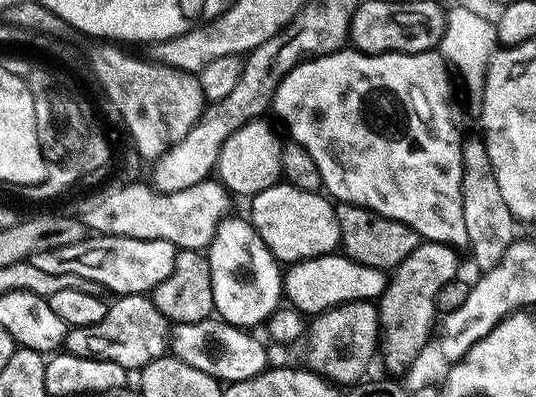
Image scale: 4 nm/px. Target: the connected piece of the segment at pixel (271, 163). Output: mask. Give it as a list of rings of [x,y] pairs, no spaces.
[[[262,118],[239,126],[239,130],[235,130],[235,134],[231,134],[231,138],[227,138],[219,150],[215,176],[234,197],[252,198],[255,194],[282,183],[285,167],[283,140],[277,137],[276,130],[267,121]]]

